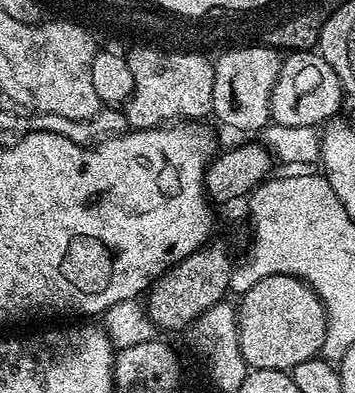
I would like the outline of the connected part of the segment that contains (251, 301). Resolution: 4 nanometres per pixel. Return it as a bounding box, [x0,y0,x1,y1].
[237,275,327,372]

